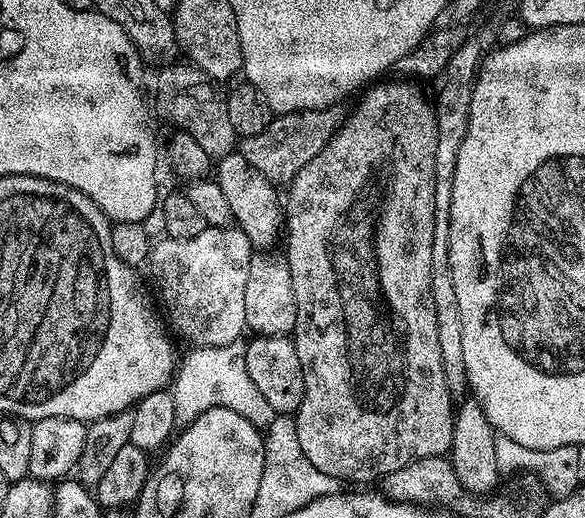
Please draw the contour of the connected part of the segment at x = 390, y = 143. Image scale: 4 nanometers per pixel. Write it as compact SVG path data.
M406 78L398 79L402 80L383 79L381 82L371 83L357 97L357 99L359 98L358 105L351 112L348 112L342 124L339 125L337 132L334 133L334 137L324 146L324 150L320 150L320 154L316 154L300 170L300 174L296 174L296 178L290 181L288 185L290 197L285 197L284 200L284 244L286 240L286 256L284 255L284 262L292 274L292 294L296 294L296 326L292 333L292 339L294 341L294 349L296 350L296 358L300 358L300 366L304 370L304 402L300 405L296 415L293 417L296 433L300 440L302 451L309 462L312 462L312 465L316 466L317 470L321 470L323 474L330 474L332 478L339 482L351 480L354 483L351 485L354 486L369 485L366 484L369 480L374 480L374 482L381 481L383 476L387 476L392 470L400 470L400 466L404 466L410 460L419 460L420 458L428 458L429 456L446 456L452 446L452 434L454 433L454 413L456 410L452 404L450 406L452 395L448 390L448 386L445 385L443 363L440 358L439 335L436 328L436 310L433 309L433 298L430 293L430 287L432 286L433 211L436 210L437 118L435 116L435 105L432 103L430 96L426 97L414 85L417 83L411 82Z

